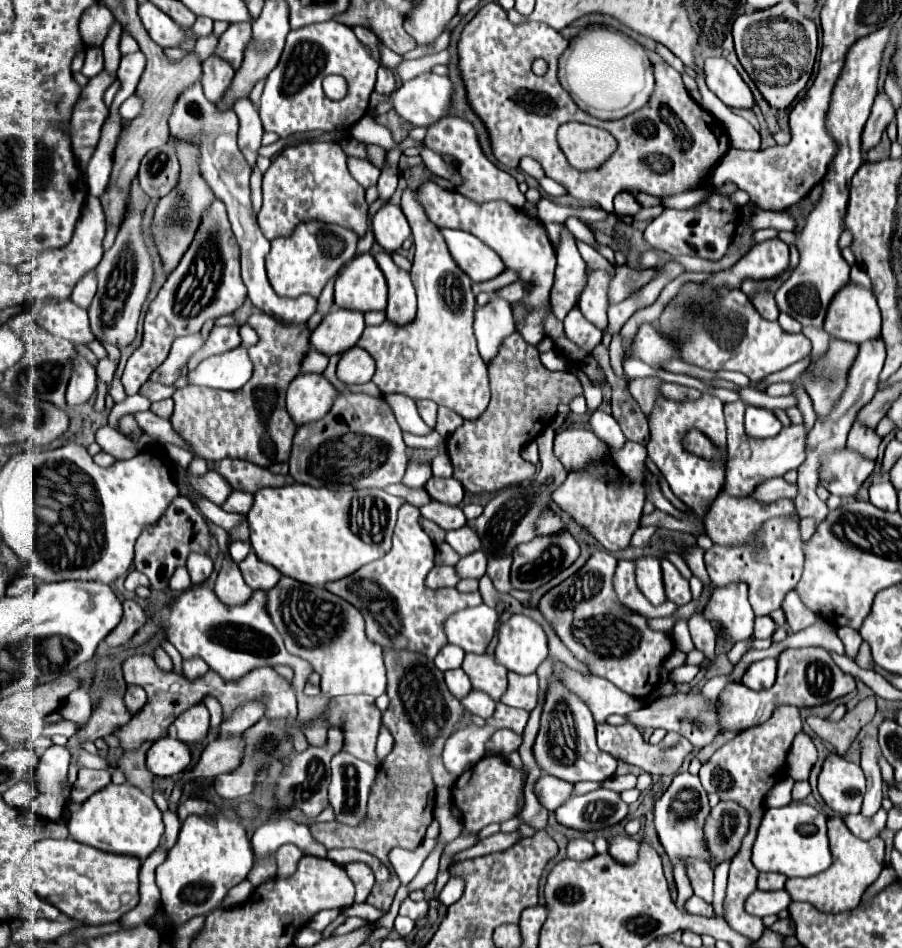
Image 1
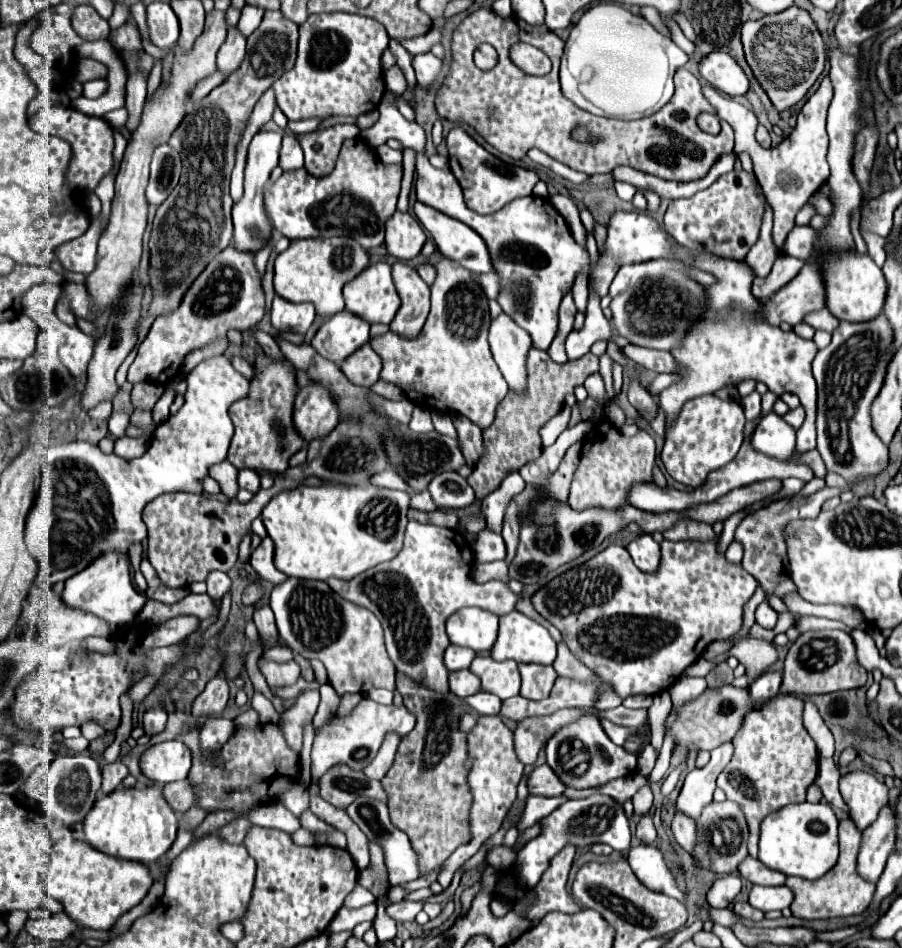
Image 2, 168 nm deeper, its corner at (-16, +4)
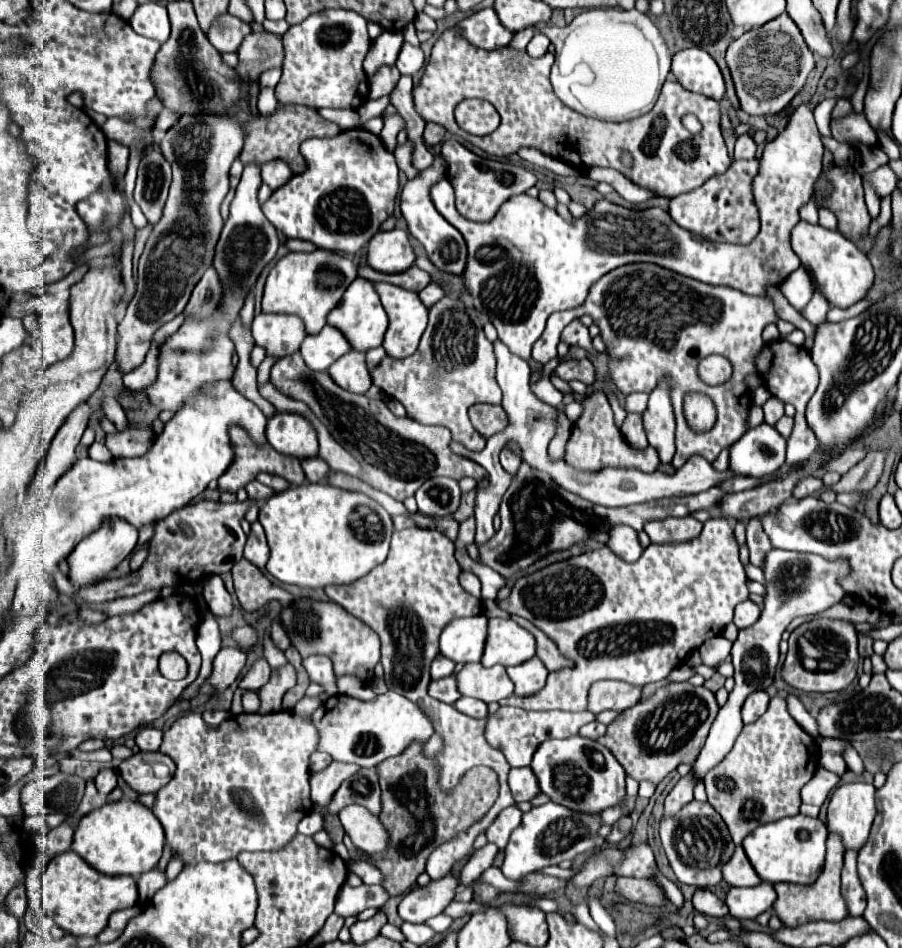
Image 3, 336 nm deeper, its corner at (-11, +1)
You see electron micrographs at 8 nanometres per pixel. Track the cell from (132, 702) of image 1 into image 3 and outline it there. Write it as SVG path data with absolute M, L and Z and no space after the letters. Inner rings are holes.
M147 728L147 730L139 730L139 734L135 736L135 742L137 742L139 750L143 750L143 752L155 752L155 750L159 750L161 738L163 738L161 730Z

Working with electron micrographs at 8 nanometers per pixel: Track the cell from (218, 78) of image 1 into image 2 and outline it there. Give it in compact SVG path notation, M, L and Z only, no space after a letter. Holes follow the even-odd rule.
M228 29L228 39L218 51L218 71L228 79L236 69L240 69L242 61L246 57L246 39L240 37L240 31Z

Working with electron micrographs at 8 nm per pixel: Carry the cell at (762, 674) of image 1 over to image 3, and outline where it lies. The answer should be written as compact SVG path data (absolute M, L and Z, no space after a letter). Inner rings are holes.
M763 690L749 694L747 700L745 700L745 704L743 704L743 708L741 708L743 724L755 722L767 710L767 704L769 704L769 696Z

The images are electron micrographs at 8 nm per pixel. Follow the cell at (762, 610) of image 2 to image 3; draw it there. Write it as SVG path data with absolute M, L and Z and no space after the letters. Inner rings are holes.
M745 600L745 602L737 604L733 622L735 622L737 628L747 628L747 626L751 626L751 624L759 618L759 612L761 612L761 608L759 608L755 602Z

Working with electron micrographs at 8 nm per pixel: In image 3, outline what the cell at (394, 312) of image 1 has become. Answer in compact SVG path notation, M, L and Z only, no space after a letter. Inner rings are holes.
M379 282L373 286L375 292L379 294L381 298L381 304L389 316L389 328L387 328L387 334L385 334L385 340L383 340L383 348L387 350L387 354L391 358L407 358L411 356L417 346L419 346L419 338L427 326L427 308L425 304L419 300L419 294L417 292L409 292L401 286L395 286L395 284L387 284L387 282Z

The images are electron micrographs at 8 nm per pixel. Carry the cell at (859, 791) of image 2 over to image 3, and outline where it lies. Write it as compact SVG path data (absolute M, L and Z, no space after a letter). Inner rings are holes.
M841 784L827 808L827 832L841 836L845 850L861 850L869 838L875 814L873 784Z

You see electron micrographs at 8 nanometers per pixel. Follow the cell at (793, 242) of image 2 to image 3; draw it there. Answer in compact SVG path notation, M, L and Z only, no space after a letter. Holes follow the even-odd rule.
M801 220L791 232L793 252L801 258L801 264L811 270L815 278L815 288L837 308L849 308L855 302L863 300L867 290L873 284L873 266L851 240L845 240L837 230L825 230L823 226L813 226Z

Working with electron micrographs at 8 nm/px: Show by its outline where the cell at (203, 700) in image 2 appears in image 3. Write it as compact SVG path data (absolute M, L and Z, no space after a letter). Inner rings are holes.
M237 646L221 648L213 662L213 674L207 682L213 684L217 688L217 692L223 692L237 680L239 672L245 666L245 660L247 660L247 654L241 648L237 648Z

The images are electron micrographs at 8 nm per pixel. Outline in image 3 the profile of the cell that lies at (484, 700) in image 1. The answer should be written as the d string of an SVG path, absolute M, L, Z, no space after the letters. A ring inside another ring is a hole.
M459 698L455 704L455 708L459 708L459 712L471 716L471 718L487 718L487 704L475 698Z

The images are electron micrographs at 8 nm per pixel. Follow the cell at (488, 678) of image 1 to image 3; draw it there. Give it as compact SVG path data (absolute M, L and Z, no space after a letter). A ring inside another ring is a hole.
M465 664L457 674L457 690L461 696L479 698L483 702L497 702L513 694L505 666L485 668L483 664Z

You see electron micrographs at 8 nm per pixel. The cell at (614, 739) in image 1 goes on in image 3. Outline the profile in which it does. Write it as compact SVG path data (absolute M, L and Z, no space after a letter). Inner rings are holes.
M589 722L589 724L585 724L583 728L579 728L579 736L585 736L585 738L595 740L595 738L603 736L603 732L605 732L605 730L607 730L607 726L605 726L605 724L599 724L599 722Z

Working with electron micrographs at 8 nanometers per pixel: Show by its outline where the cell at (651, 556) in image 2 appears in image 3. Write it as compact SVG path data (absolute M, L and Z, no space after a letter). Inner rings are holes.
M623 524L613 526L609 530L607 548L615 556L623 558L625 562L635 562L643 552L643 548L639 546L639 540L637 540L637 532L633 528L629 528L629 526L623 526Z

